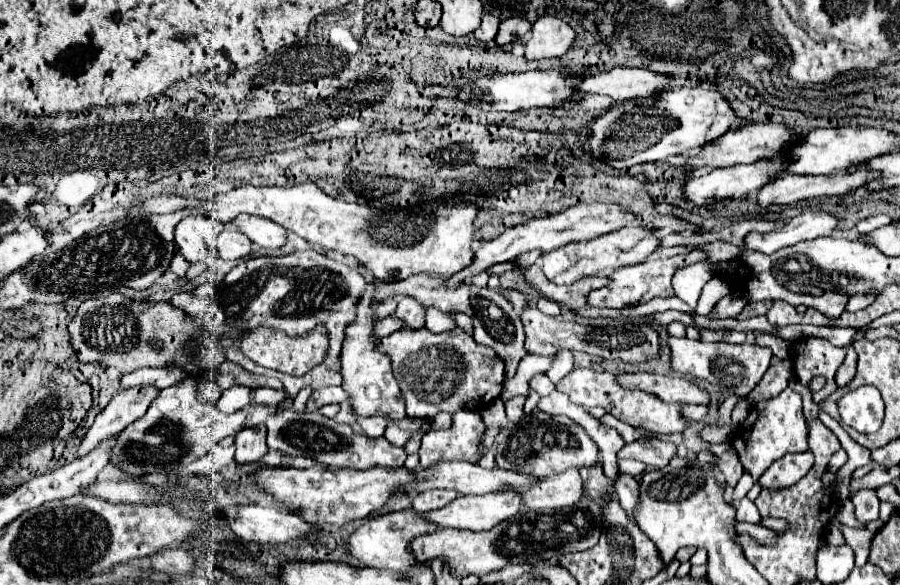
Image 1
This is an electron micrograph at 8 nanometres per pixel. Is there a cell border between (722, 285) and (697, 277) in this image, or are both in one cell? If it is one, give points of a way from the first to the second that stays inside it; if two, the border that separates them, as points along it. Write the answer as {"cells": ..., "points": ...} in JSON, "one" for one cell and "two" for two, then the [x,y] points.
{"cells":"two","points":[[694,310],[696,309],[697,303],[699,302],[699,297],[701,296],[704,286],[716,274],[718,274]]}

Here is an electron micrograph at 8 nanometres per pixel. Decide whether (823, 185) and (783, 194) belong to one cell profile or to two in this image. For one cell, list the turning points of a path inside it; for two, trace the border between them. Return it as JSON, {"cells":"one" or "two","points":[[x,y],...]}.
{"cells":"one","points":[[803,191]]}

